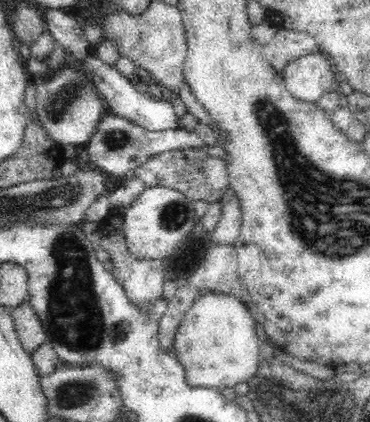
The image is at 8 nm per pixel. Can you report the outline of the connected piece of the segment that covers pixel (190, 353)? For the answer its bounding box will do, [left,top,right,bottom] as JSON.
[174,293,262,391]

